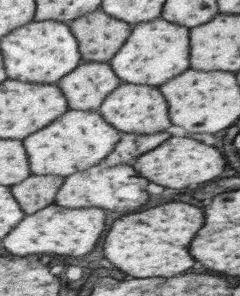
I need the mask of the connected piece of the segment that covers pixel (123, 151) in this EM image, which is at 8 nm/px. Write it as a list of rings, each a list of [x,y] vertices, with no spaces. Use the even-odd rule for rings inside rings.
[[[167,131],[155,134],[121,134],[121,140],[115,145],[111,154],[104,158],[106,166],[117,166],[118,164],[130,164],[134,166],[134,160],[143,153],[149,152],[169,140],[171,136]]]

